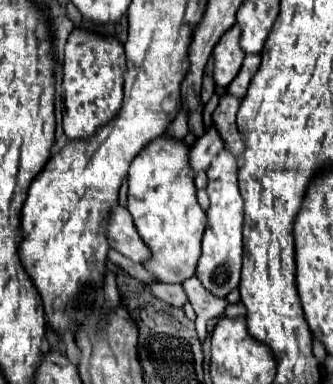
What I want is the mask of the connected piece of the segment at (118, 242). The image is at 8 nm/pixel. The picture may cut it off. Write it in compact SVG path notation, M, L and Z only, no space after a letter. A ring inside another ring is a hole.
M116 207L110 215L108 243L134 263L144 263L144 259L148 259L148 247L144 247L144 241L140 241L140 235L132 223L132 215L128 215L124 207Z

